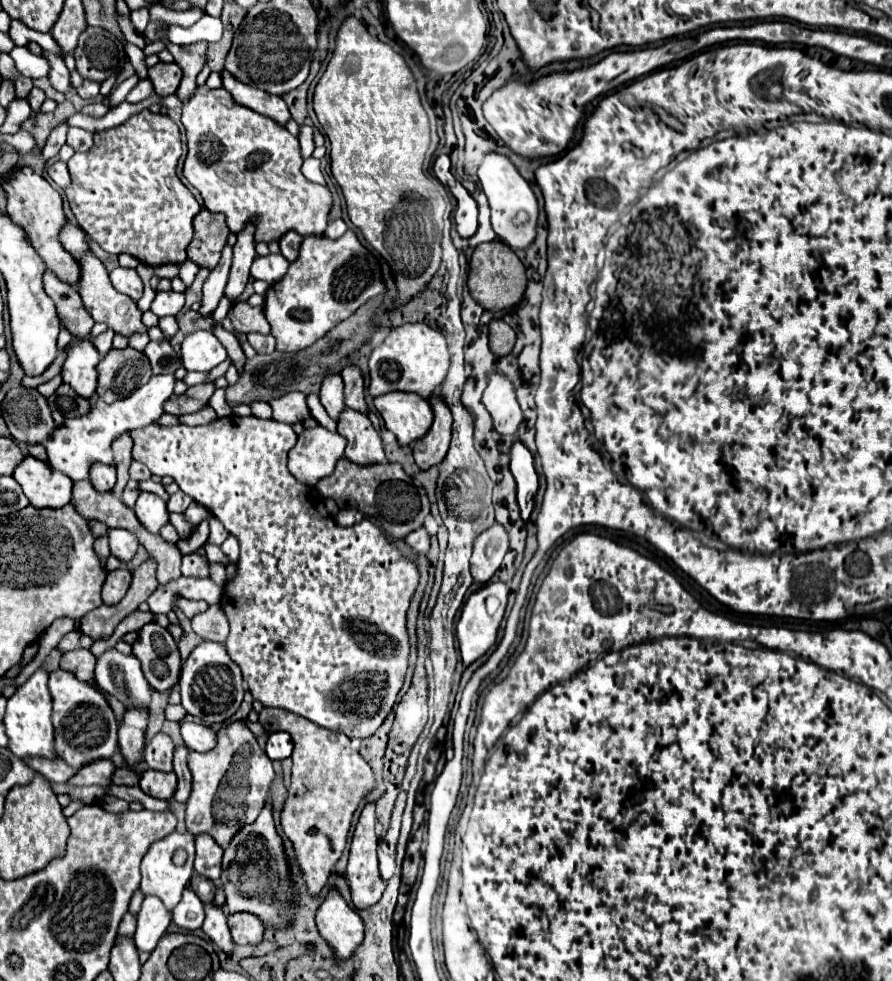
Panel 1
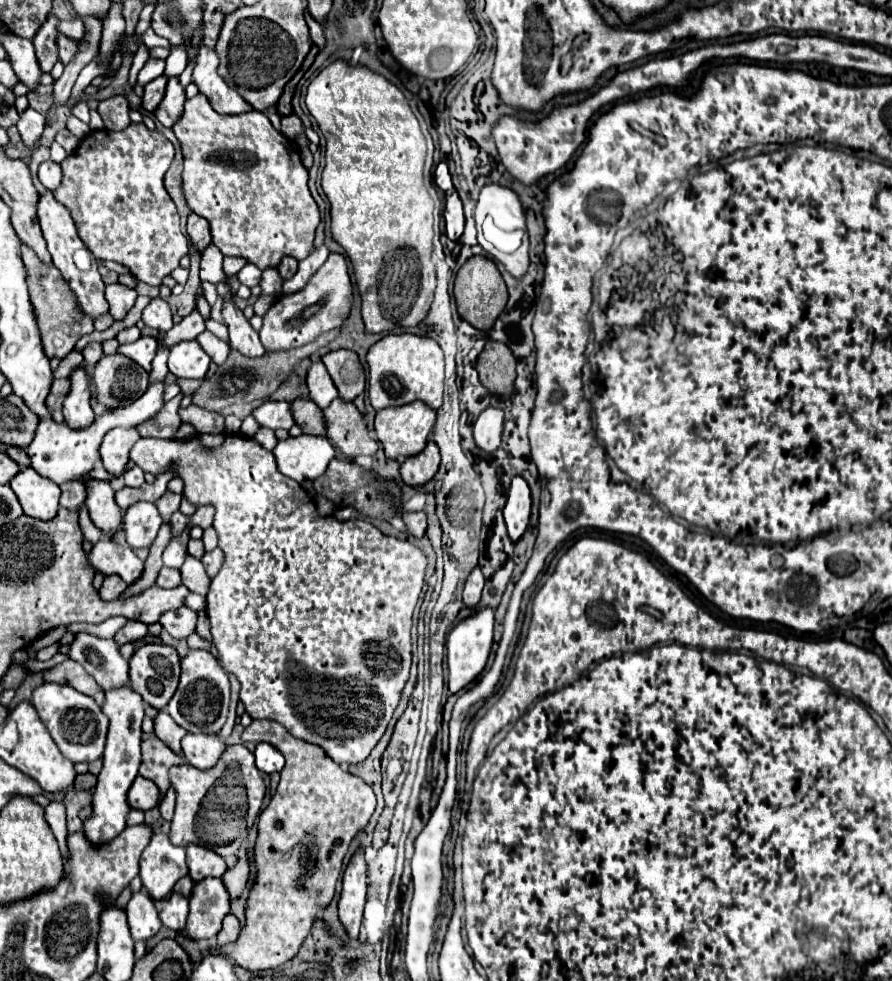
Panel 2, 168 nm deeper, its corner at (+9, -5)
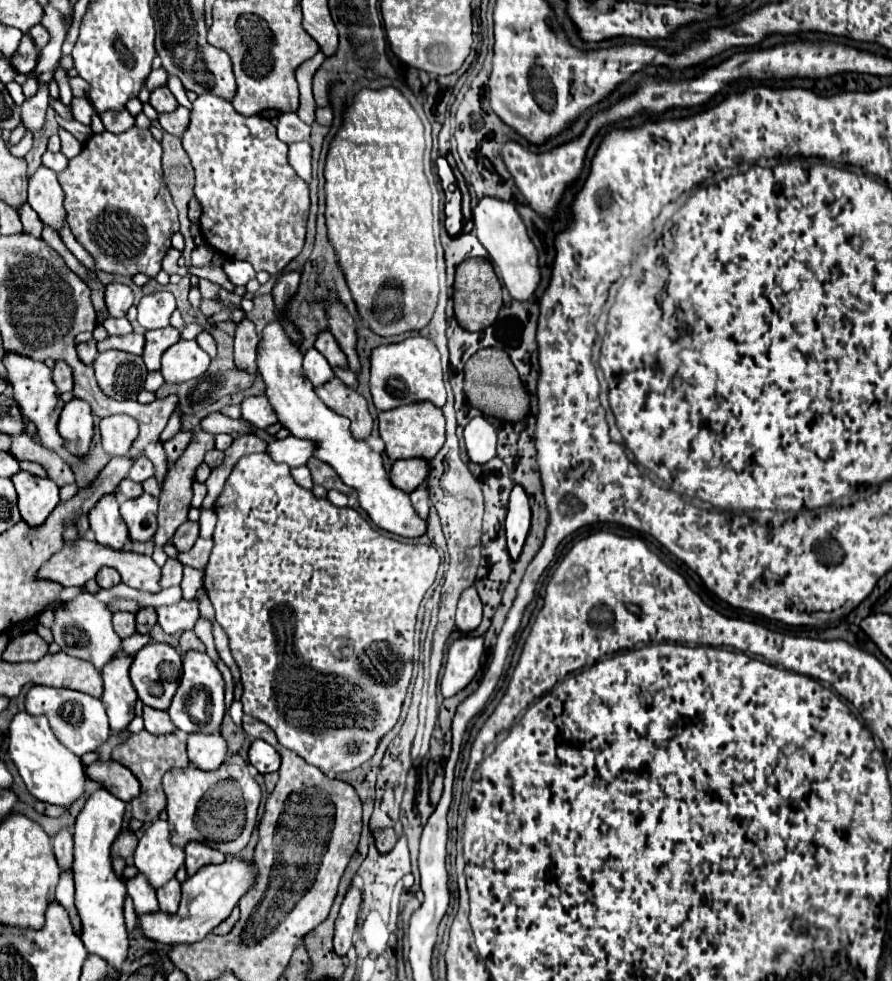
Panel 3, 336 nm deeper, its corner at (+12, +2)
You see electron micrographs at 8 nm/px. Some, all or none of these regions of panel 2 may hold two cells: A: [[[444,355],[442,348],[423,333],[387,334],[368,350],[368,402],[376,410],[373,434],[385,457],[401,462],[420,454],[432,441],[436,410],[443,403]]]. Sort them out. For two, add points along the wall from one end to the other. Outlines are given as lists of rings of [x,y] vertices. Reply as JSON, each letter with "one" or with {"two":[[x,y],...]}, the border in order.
{"A":{"two":[[435,410],[423,401],[416,400],[394,407],[384,407],[377,411]]}}

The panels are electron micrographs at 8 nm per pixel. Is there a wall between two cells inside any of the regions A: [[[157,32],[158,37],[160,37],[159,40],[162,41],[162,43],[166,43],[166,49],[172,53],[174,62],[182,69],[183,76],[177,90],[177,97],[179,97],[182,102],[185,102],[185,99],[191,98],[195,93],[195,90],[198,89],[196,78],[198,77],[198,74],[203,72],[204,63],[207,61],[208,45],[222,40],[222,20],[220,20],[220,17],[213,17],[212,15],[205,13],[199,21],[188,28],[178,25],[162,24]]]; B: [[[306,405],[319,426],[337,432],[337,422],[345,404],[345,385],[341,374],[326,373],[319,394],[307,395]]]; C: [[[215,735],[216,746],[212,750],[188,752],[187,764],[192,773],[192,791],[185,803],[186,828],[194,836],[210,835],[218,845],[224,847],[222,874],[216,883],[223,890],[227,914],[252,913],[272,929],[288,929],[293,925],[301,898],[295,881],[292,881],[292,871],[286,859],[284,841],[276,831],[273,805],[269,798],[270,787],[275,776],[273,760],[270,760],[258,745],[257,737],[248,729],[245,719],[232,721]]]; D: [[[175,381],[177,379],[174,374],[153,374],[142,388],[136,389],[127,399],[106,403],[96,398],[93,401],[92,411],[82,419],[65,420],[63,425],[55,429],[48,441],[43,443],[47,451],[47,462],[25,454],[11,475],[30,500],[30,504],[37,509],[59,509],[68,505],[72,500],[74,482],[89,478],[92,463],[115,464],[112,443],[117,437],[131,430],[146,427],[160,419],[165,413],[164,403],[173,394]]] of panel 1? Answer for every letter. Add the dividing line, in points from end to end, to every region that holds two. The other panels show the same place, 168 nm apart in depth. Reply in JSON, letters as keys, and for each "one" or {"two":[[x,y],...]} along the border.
{"A":{"two":[[169,25],[165,36],[171,42],[186,44],[206,41],[209,43]]},"B":{"two":[[319,394],[318,398],[323,408],[336,422]]},"C":{"two":[[269,798],[263,804],[257,817],[250,823],[244,824],[224,847]]},"D":{"two":[[48,462],[53,469],[65,474],[73,482]]}}

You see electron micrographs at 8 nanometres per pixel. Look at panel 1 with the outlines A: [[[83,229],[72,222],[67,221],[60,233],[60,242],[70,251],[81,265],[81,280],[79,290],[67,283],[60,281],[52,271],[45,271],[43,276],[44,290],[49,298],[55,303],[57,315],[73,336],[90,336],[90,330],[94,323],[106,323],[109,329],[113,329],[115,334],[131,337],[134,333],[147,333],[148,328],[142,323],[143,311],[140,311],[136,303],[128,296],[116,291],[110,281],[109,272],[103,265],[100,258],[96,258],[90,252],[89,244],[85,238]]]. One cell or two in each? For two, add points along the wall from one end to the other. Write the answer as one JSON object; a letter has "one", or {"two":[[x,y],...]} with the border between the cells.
{"A":{"two":[[78,290],[77,292],[83,307],[95,322]]}}

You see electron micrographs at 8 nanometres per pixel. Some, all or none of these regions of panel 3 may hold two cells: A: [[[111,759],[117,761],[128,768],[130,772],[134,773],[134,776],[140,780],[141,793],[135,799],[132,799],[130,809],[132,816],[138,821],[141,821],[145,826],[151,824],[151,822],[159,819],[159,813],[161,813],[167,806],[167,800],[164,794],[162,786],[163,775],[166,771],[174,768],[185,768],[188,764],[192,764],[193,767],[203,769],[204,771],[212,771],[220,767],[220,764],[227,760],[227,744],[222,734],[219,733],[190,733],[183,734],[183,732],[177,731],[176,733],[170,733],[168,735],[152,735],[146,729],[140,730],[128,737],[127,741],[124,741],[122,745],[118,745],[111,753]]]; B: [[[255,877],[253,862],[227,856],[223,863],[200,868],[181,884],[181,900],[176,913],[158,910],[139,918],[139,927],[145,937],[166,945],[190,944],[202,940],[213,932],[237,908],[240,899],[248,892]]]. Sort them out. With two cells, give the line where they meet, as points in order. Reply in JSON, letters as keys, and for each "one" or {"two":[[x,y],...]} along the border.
{"A":{"two":[[186,735],[186,754],[190,763]]},"B":"one"}

